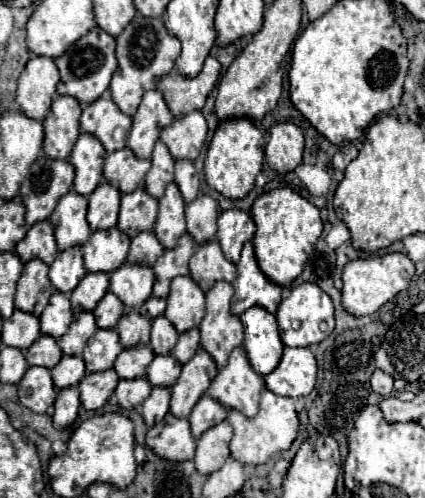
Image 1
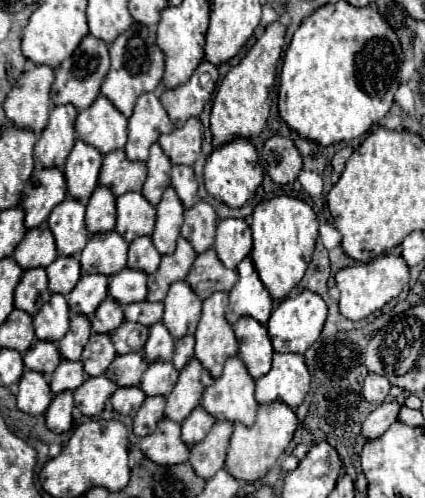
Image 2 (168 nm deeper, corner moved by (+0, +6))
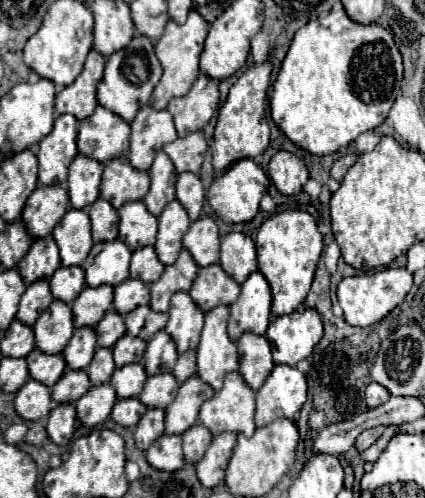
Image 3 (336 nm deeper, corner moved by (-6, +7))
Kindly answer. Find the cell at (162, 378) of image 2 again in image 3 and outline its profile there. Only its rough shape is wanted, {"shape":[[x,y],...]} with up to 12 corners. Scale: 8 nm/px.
{"shape":[[156,373],[140,393],[148,407],[166,409],[180,385],[172,373]]}

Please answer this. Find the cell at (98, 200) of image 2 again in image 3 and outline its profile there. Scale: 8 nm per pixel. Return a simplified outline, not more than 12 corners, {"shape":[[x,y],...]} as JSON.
{"shape":[[102,197],[90,205],[94,243],[118,237],[118,211]]}

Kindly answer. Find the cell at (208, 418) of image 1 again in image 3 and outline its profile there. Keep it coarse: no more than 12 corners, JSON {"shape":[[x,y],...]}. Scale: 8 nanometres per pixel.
{"shape":[[196,423],[182,435],[186,463],[206,453],[212,433]]}

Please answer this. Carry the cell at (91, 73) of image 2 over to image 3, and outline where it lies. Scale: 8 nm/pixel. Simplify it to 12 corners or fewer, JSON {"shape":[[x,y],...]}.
{"shape":[[92,49],[74,83],[58,89],[56,115],[90,117],[106,57]]}

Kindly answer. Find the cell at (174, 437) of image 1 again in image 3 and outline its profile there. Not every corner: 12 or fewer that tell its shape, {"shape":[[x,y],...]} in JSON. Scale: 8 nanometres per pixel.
{"shape":[[162,435],[146,459],[160,471],[184,467],[182,437]]}

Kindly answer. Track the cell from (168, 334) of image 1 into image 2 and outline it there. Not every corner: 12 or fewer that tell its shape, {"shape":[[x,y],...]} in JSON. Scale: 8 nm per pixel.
{"shape":[[162,322],[150,326],[146,362],[170,362],[174,338]]}

